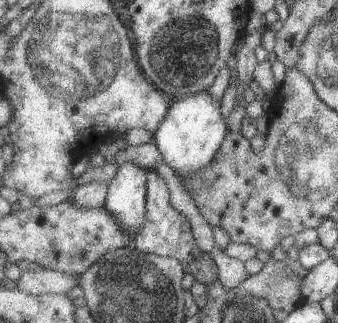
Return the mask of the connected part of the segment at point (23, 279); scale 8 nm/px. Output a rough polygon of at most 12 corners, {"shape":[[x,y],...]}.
{"shape":[[43,268],[20,274],[18,289],[66,295],[77,275]]}

